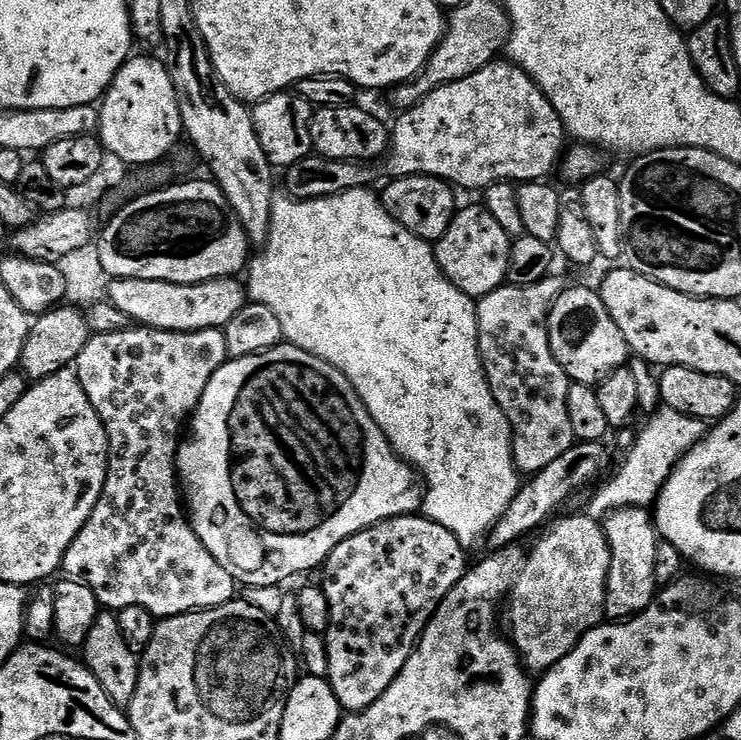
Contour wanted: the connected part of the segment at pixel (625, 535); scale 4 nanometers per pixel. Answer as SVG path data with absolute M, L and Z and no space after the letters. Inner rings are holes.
M647 507L616 509L603 518L602 527L610 546L608 593L604 599L604 610L613 621L623 622L639 612L645 612L658 595L654 578L654 550L658 533L653 513Z

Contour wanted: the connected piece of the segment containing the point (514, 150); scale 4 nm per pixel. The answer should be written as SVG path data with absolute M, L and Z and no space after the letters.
M493 62L486 65L482 70L478 70L474 74L470 74L466 78L462 78L458 82L450 82L443 84L442 87L436 88L422 101L414 107L401 111L400 116L396 120L396 125L390 128L390 143L386 153L386 161L388 160L389 177L398 176L433 176L439 180L445 180L446 183L455 186L457 189L477 188L483 190L489 188L492 184L502 184L505 182L540 182L545 179L544 176L548 171L555 169L559 165L565 151L566 133L564 123L558 118L558 114L554 110L554 106L550 106L548 99L542 94L542 90L521 68L517 68L511 62Z

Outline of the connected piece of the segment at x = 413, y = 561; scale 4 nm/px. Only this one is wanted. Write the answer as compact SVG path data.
M423 514L395 516L389 520L383 520L350 538L346 538L338 546L334 546L334 550L322 565L322 573L324 572L322 587L326 598L330 602L330 626L324 641L328 651L328 674L326 679L334 690L340 707L345 713L366 710L370 706L374 706L374 702L378 702L378 698L382 698L382 694L386 694L390 682L394 682L394 678L398 678L402 666L406 666L406 662L412 656L417 644L419 644L420 635L424 632L424 627L430 622L430 618L438 610L438 606L446 598L446 594L450 594L453 586L464 577L464 573L470 564L470 560L467 560L464 556L467 556L466 549L458 542L458 538L454 538L454 534L450 530L446 530L446 526L438 526L438 522L429 520Z

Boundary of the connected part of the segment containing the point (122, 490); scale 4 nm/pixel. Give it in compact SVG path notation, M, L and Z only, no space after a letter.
M142 326L89 337L87 346L75 362L74 371L82 382L82 390L86 390L86 398L90 398L108 432L110 451L108 477L100 501L74 542L70 542L62 572L67 579L90 586L105 609L142 606L150 610L152 616L167 618L217 608L237 599L236 579L222 570L214 554L202 546L202 538L198 538L182 507L182 492L176 475L176 449L182 443L182 433L200 404L210 378L229 359L221 329L172 332Z

